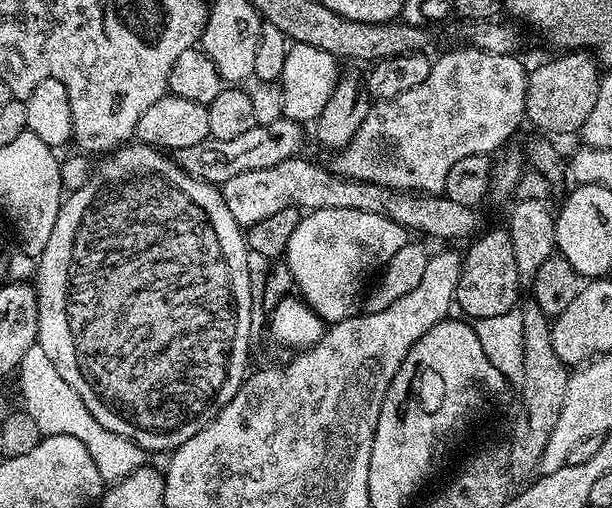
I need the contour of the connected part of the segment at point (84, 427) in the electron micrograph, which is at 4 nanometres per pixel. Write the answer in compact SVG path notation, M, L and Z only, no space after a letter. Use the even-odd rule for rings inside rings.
M33 344L29 351L25 352L21 359L17 376L19 375L19 387L23 391L22 408L29 415L33 415L40 434L43 437L53 435L73 435L73 439L81 439L85 443L85 451L93 455L93 463L97 463L97 471L104 483L114 483L133 475L133 471L144 468L148 464L149 457L144 446L131 441L130 437L119 437L112 430L101 427L97 419L85 407L81 395L57 375L57 367L49 363L49 355L39 344Z

